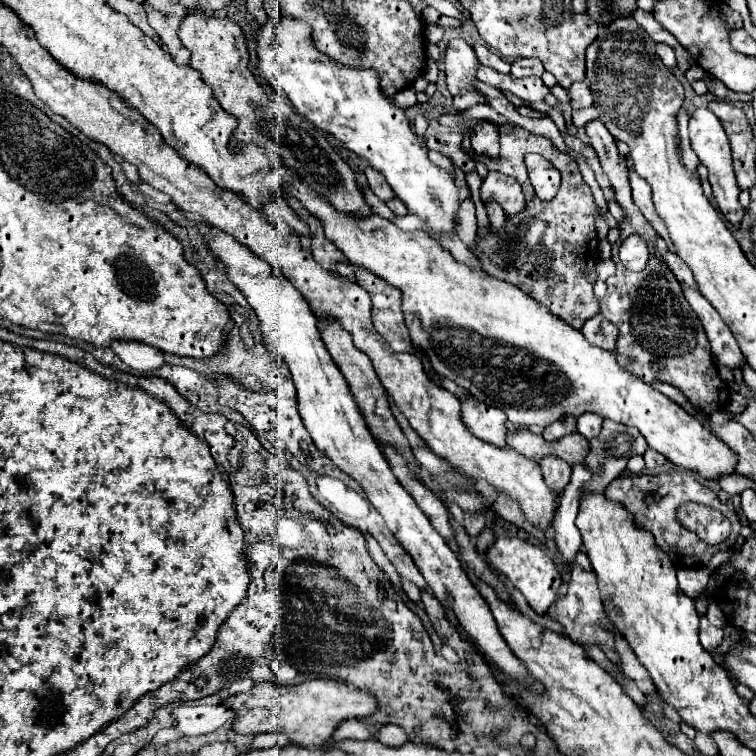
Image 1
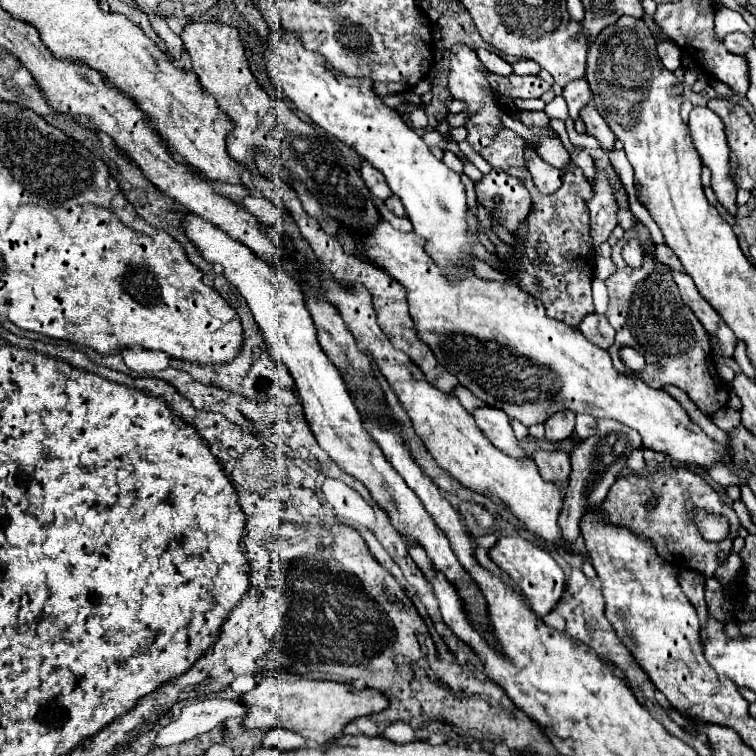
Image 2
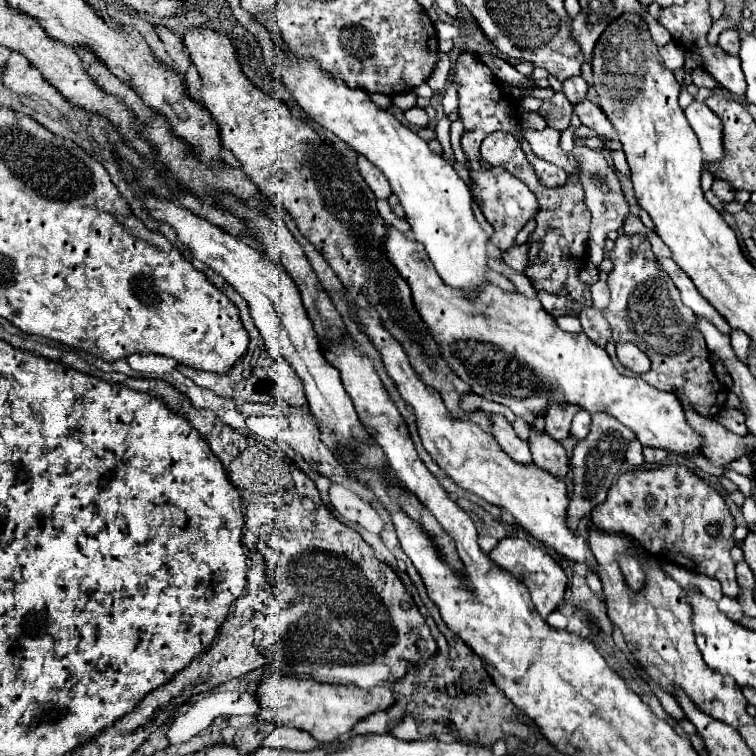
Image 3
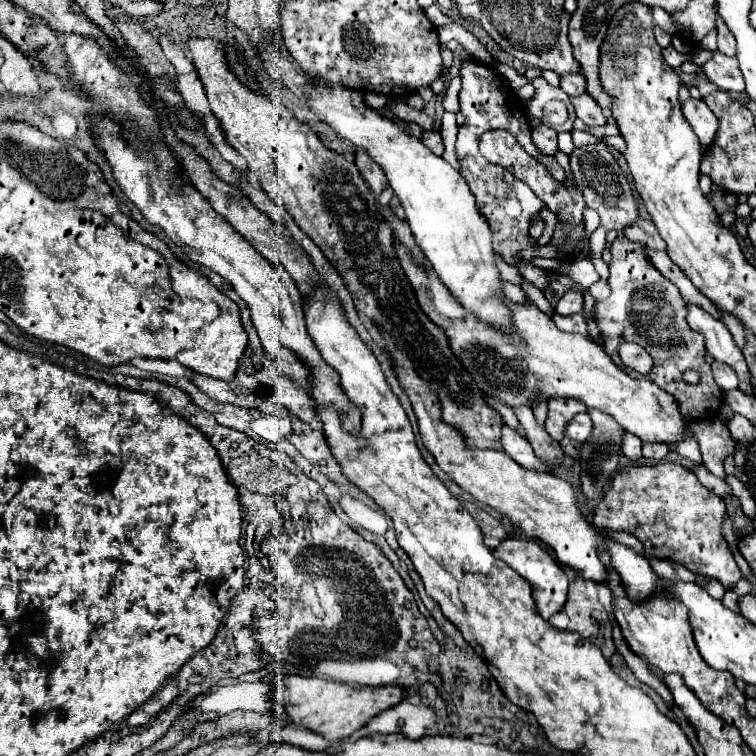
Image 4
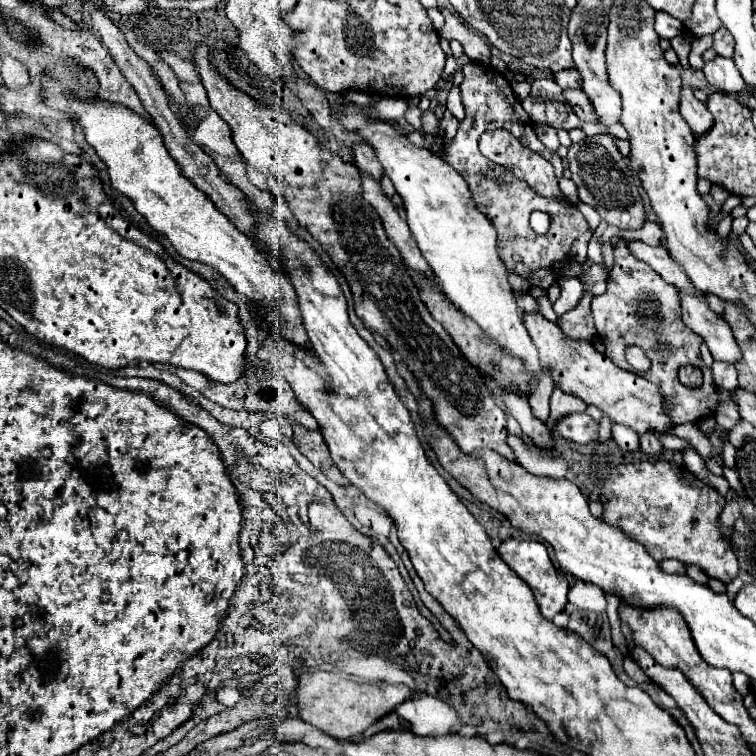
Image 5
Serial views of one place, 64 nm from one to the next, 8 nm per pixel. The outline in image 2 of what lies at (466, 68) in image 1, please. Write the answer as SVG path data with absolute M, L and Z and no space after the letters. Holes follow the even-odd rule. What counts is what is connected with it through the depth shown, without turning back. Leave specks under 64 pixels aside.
M454 46L450 52L450 74L448 74L448 86L450 86L450 94L456 100L466 102L466 110L470 110L470 118L466 122L466 130L468 130L468 144L476 151L489 145L494 136L502 128L502 106L498 106L498 102L494 100L494 92L492 86L486 80L488 70L484 68L484 64L478 60L476 52L470 50L468 46ZM476 142L479 142L476 144ZM481 142L481 143L480 143ZM487 142L487 143L485 143Z

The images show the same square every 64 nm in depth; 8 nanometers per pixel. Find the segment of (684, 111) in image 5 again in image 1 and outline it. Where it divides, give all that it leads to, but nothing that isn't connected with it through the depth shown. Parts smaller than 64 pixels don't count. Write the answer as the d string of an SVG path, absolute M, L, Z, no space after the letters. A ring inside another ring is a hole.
M698 108L694 110L694 114L690 116L690 142L692 142L692 150L696 152L696 156L700 158L700 162L708 168L708 180L712 184L712 192L714 192L714 200L720 206L722 214L738 228L740 220L744 216L744 208L738 202L738 194L740 188L736 184L734 178L734 170L732 170L732 158L730 158L730 144L726 138L726 132L720 124L720 120L708 110L708 108Z

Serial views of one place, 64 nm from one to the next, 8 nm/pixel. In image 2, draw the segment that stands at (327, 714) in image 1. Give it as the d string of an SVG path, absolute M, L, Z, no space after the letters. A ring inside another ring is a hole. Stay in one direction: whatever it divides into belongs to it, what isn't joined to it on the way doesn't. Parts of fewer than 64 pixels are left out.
M268 676L256 684L254 690L242 696L244 704L250 708L244 718L246 728L286 728L302 734L306 740L322 746L332 742L344 728L368 714L378 714L388 708L388 698L376 690L356 690L352 686L344 686L342 682L322 682L322 680L284 680L278 676Z

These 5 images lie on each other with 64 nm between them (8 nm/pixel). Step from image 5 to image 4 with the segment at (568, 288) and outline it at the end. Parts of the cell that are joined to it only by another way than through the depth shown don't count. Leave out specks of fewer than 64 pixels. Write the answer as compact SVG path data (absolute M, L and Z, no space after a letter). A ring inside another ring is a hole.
M569 290L558 301L555 312L563 316L575 314L582 309L583 303L583 295L575 290Z

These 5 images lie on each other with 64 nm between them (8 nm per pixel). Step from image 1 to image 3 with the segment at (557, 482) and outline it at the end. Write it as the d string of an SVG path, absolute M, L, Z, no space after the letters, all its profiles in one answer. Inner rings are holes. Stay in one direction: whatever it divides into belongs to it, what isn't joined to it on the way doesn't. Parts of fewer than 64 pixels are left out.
M530 426L530 452L534 458L534 464L540 466L542 470L550 472L552 476L560 476L564 478L568 474L568 456L562 448L560 442L552 440L546 432L538 432L534 430L534 426Z

